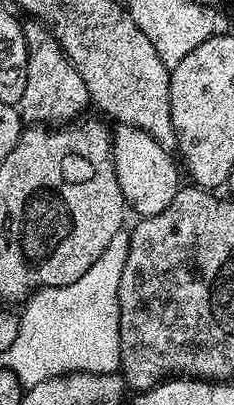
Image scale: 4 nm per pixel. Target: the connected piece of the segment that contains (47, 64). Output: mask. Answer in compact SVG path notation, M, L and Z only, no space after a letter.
M24 21L23 35L27 45L27 79L25 92L21 92L17 109L24 123L46 124L51 128L74 123L82 115L79 113L91 102L89 92L85 88L85 80L81 80L81 72L73 68L61 44L44 22Z

